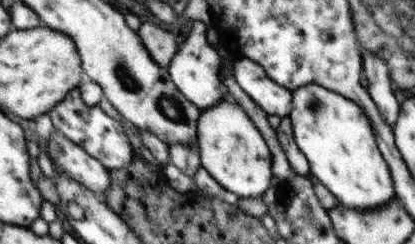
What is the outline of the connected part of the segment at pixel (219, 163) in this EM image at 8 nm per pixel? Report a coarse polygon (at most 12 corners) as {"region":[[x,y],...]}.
{"region":[[233,100],[200,110],[200,164],[226,191],[259,198],[272,155]]}

